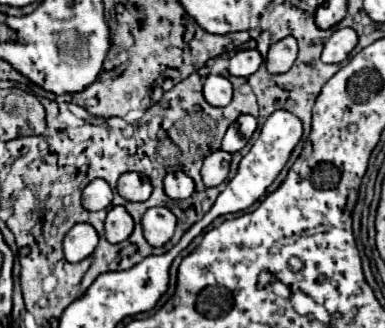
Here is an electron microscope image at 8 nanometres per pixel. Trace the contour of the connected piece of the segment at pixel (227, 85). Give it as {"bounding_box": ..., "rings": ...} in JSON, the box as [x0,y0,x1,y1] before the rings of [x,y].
{"bounding_box":[204,75,232,107],"rings":[[[208,75],[204,81],[204,97],[214,107],[226,107],[232,101],[232,83],[222,75]]]}

